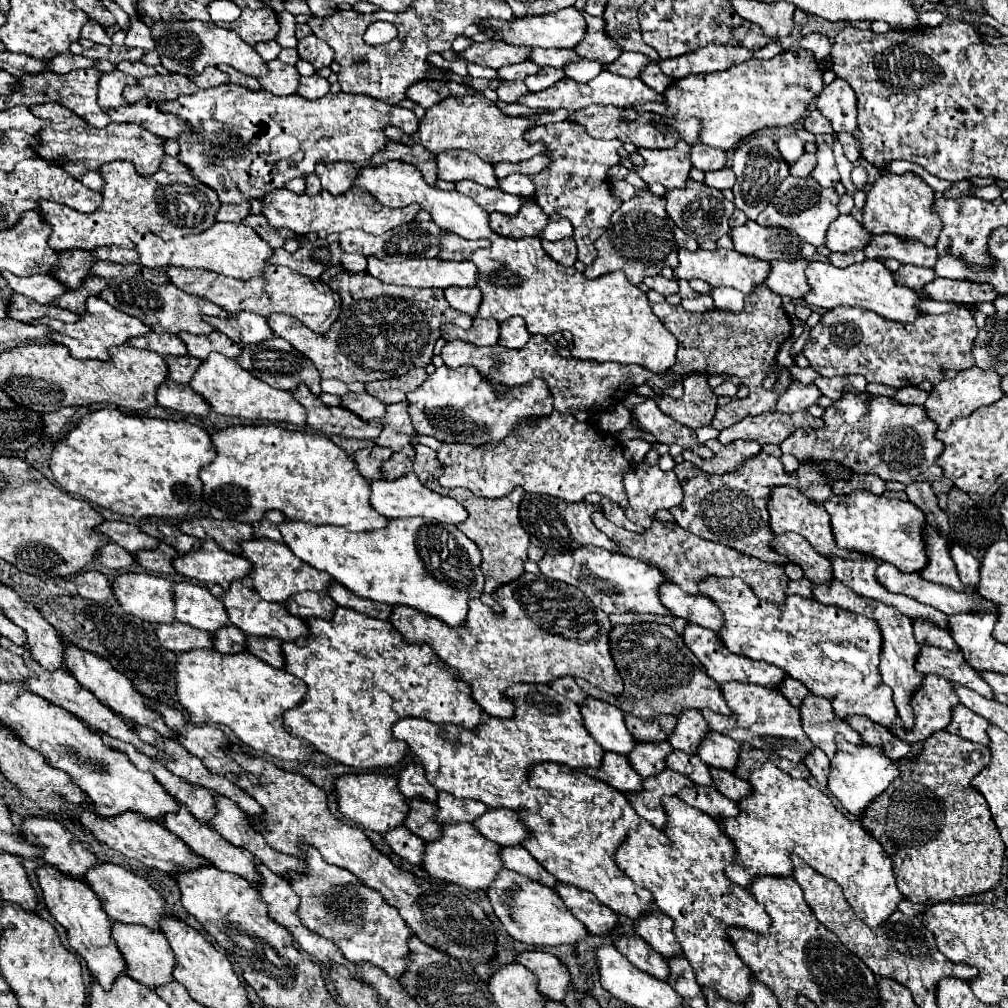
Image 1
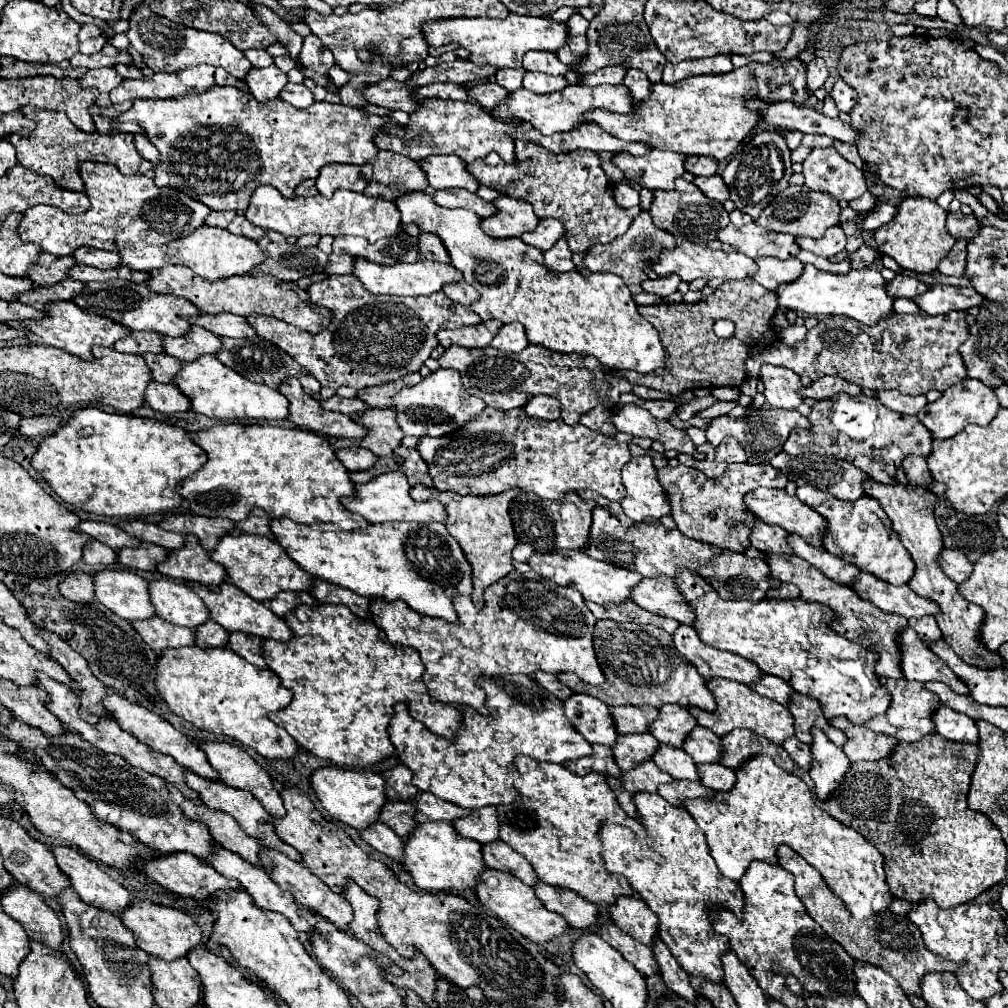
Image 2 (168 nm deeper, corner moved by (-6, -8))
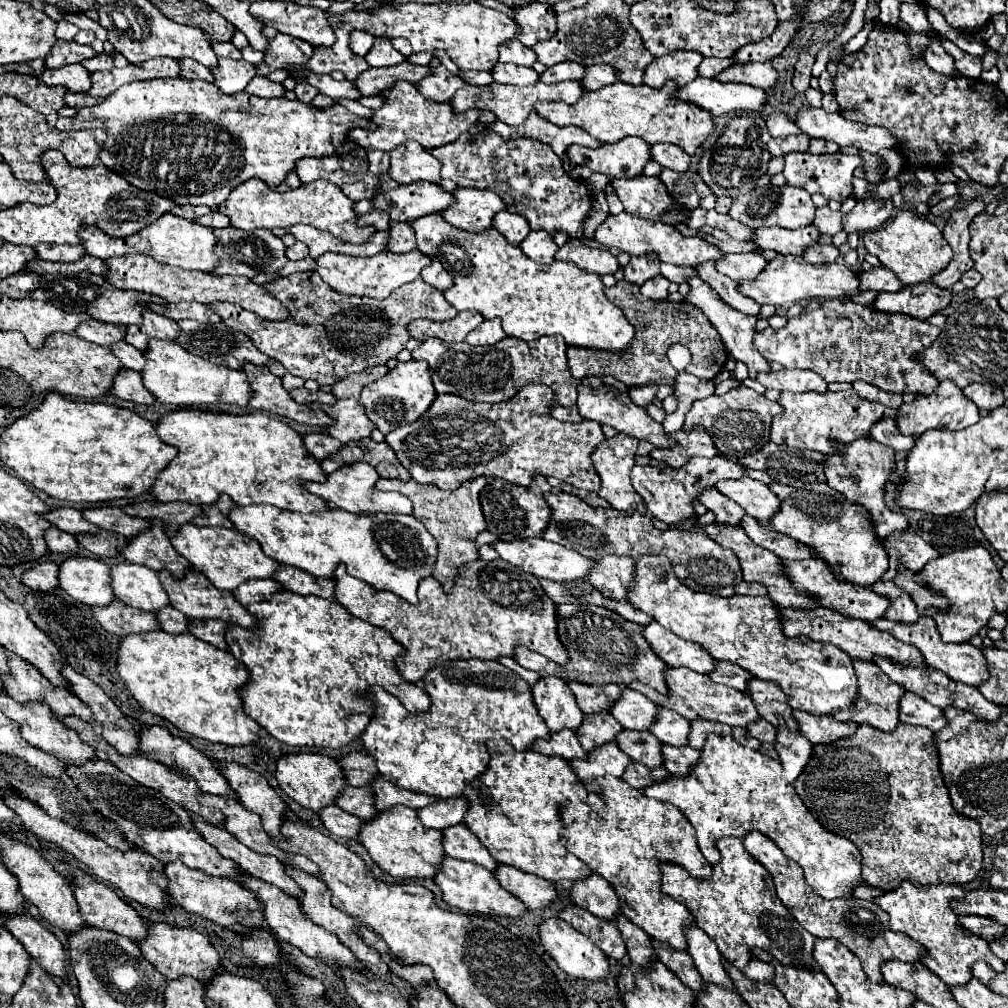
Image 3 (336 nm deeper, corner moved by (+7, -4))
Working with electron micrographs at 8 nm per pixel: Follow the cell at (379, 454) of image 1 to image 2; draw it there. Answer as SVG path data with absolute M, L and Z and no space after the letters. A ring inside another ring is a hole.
M342 448L336 450L336 458L342 462L342 466L350 472L356 470L366 470L370 466L374 466L374 462L378 460L376 456L372 456L368 450L364 448Z

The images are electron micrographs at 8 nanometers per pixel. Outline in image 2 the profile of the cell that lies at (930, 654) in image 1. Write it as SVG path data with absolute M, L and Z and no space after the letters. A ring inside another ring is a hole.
M908 626L904 634L900 634L900 670L906 680L918 680L918 682L944 682L948 684L956 694L968 694L968 688L944 662L928 650L928 646L918 638L918 634Z

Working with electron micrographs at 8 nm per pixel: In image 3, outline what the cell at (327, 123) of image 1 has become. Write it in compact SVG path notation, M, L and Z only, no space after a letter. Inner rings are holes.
M181 76L131 82L115 90L101 104L77 112L77 120L95 118L107 128L107 146L103 154L99 154L107 168L123 174L133 186L163 194L177 204L203 204L211 208L221 206L227 196L249 178L259 178L275 190L285 176L295 170L297 160L335 154L335 150L347 142L347 134L353 128L353 124L331 122L331 114L325 108L303 104L301 100L269 100L247 92L225 94L211 82L185 80Z

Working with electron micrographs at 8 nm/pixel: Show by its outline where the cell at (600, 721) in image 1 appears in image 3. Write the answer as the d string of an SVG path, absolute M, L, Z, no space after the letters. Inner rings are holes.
M541 678L531 688L539 714L551 732L561 732L565 728L579 730L583 724L583 712L567 682L559 678Z

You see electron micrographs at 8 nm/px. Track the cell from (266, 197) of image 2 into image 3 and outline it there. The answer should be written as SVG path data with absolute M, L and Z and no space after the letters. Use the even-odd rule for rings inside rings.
M253 178L253 180L239 184L219 210L225 216L229 216L233 228L241 228L247 232L257 230L257 228L273 230L273 228L291 228L295 224L309 224L313 228L327 230L345 242L353 242L353 244L367 242L367 238L371 238L377 230L371 224L357 226L359 214L355 212L353 206L355 202L327 180L315 180L311 184L301 184L299 188L289 190L289 192L277 192L277 190L267 188L263 180Z

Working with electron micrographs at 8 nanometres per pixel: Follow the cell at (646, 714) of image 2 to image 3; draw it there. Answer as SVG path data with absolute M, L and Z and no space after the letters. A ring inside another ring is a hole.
M567 682L569 688L575 692L579 708L587 714L609 714L611 706L621 698L623 686L579 686L577 682Z

